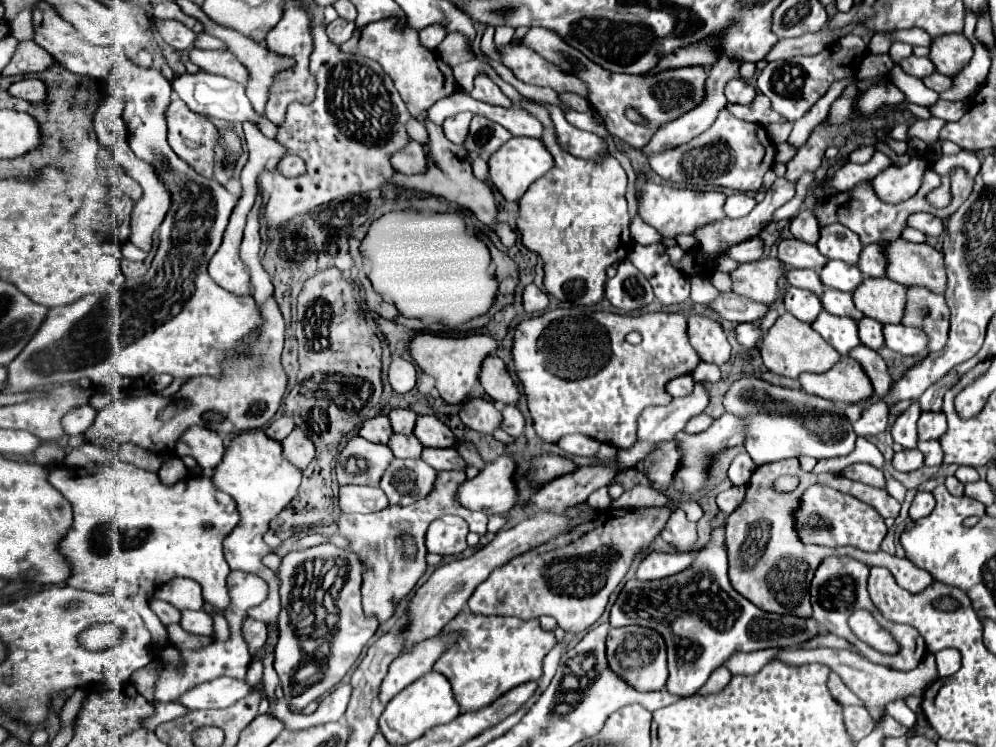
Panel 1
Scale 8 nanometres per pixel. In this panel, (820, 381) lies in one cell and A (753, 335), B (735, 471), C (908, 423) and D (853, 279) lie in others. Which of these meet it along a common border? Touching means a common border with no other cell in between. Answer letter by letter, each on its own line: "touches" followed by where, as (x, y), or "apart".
A: apart
B: apart
C: apart
D: apart

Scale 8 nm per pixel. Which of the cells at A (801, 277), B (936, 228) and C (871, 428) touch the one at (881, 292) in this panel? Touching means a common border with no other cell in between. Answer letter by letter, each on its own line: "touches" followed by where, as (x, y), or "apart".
A: apart
B: apart
C: apart

